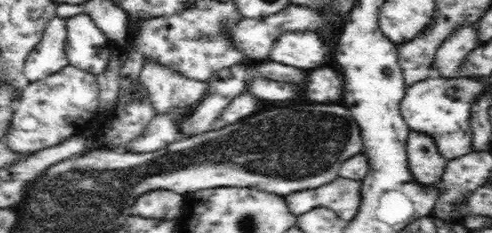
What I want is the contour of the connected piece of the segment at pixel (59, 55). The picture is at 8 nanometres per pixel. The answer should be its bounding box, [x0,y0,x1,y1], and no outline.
[23,16,68,82]

